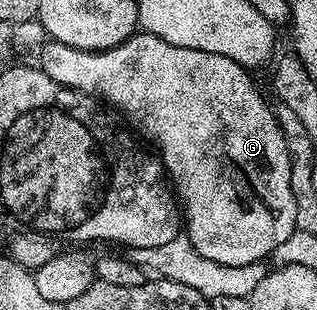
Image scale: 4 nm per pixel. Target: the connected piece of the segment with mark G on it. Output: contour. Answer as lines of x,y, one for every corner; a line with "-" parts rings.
135,32
123,44
110,50
80,50
71,48
71,44
45,40
41,42
39,52
41,52
39,69
47,76
51,76
51,80
55,80
55,84
83,92
102,103
110,102
119,113
126,114
147,137
153,138
154,144
157,145
156,153
160,157
166,175
171,179
172,189
175,191
180,209
183,211
184,233
187,235
189,243
195,248
195,252
199,252
199,256
207,256
207,260
215,260
215,264
227,264
228,266
265,262
273,255
276,248
283,244
293,231
297,230
295,196
291,192
291,160
287,152
287,144
283,140
283,132
277,123
274,107
272,105
269,107
265,103
260,88
253,83
249,76
250,71
246,67
239,65
238,62
227,56
215,56
215,52
199,52
195,48
179,48
175,44
167,44
167,40
163,40
159,36
144,32

